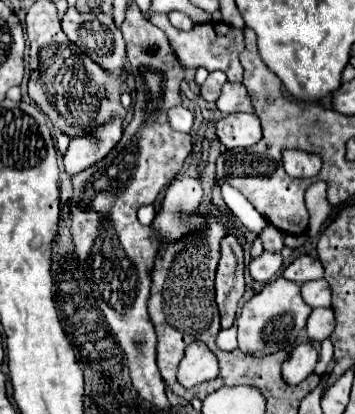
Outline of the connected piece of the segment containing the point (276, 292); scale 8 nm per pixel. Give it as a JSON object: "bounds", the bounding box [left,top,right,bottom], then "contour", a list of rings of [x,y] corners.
{"bounds":[236,277,312,357],"contour":[[[278,277],[242,305],[242,313],[236,321],[238,349],[256,357],[276,353],[280,349],[290,351],[298,339],[298,333],[306,327],[306,319],[310,313],[312,307],[304,305],[304,299],[300,297],[300,285]]]}

